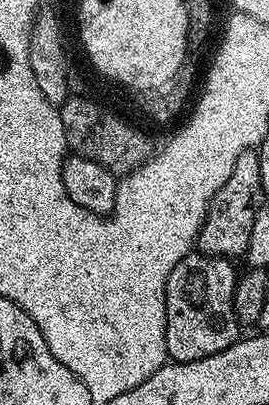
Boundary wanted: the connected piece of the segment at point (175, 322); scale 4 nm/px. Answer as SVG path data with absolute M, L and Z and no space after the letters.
M192 251L169 271L169 283L165 283L165 347L168 358L175 363L193 363L225 351L240 340L241 322L233 311L233 291L237 269L225 257L211 257L207 253Z

